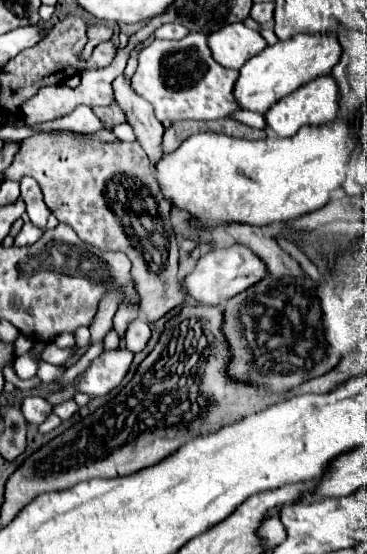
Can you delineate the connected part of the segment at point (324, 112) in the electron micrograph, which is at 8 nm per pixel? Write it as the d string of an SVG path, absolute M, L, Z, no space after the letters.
M320 76L274 104L264 116L266 124L280 138L294 136L302 126L328 126L338 118L338 96L338 86L332 76Z

